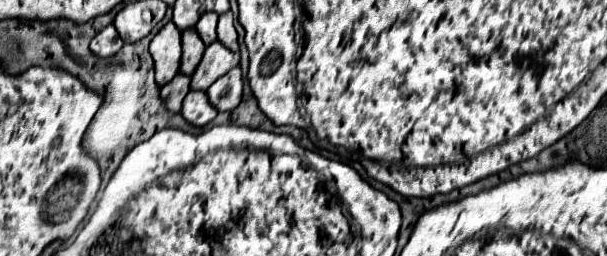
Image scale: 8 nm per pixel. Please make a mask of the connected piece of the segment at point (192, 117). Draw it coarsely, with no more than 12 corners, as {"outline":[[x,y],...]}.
{"outline":[[190,91],[182,117],[204,127],[216,117],[204,91]]}

